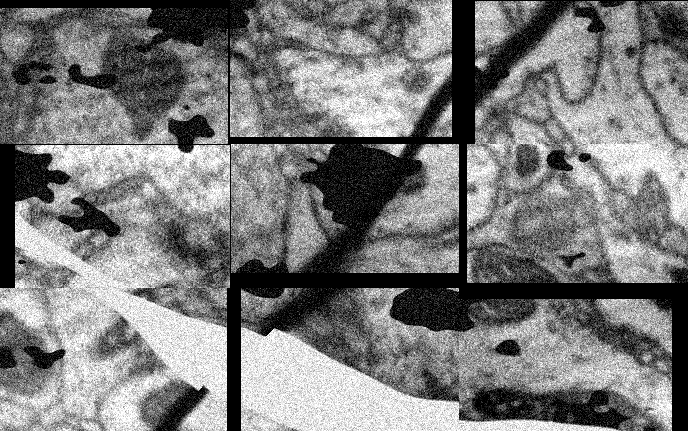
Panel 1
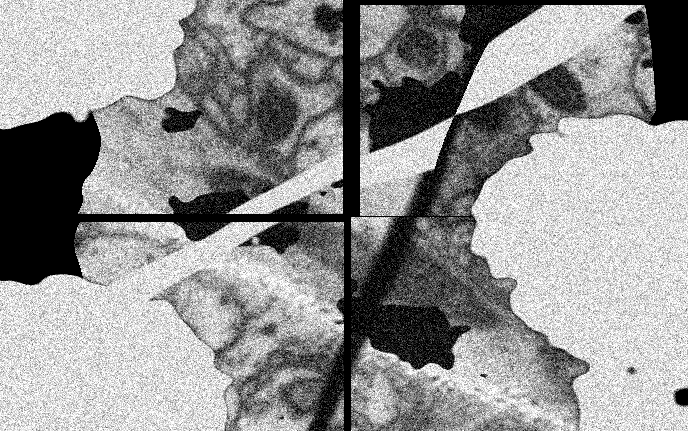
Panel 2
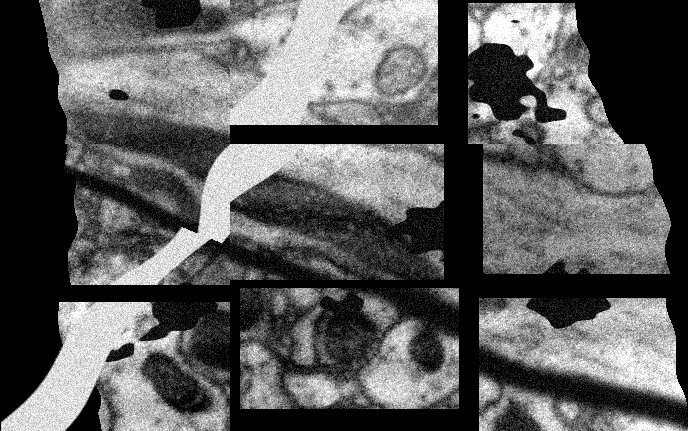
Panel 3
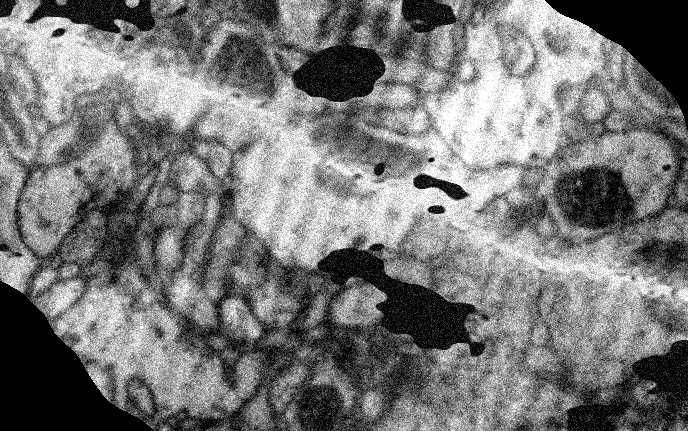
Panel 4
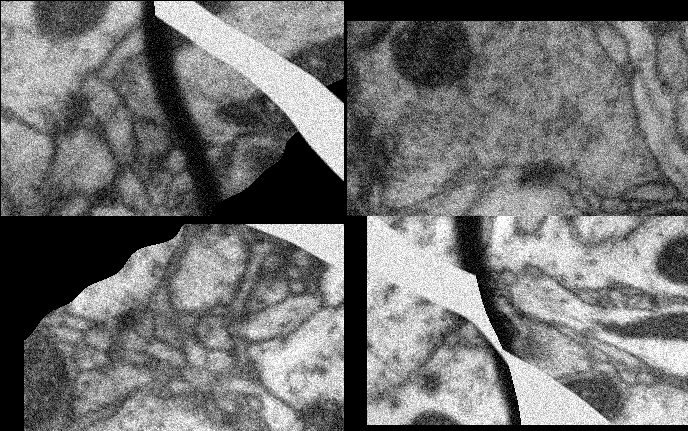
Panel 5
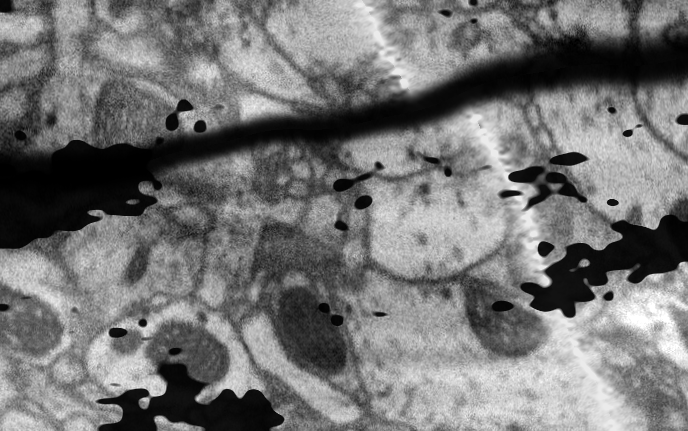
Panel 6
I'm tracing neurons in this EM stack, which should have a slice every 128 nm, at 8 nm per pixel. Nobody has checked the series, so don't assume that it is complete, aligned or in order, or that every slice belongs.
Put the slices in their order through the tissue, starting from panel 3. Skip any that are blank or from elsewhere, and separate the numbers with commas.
3, 2, 4, 5, 1, 6

